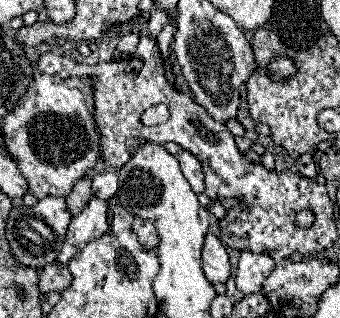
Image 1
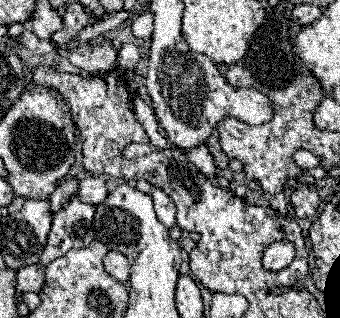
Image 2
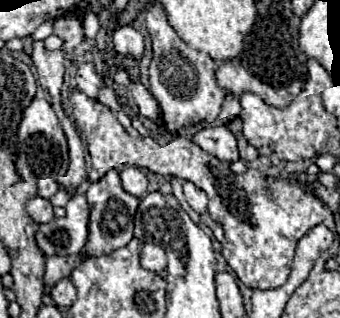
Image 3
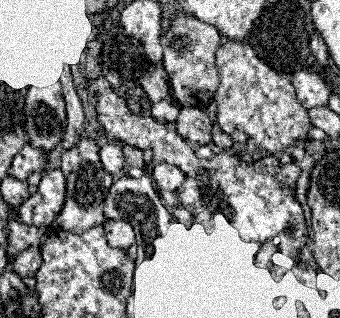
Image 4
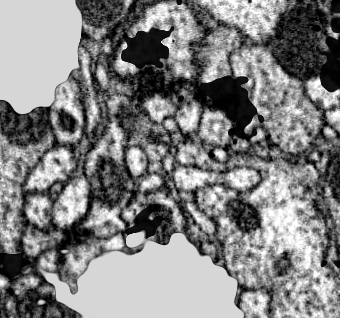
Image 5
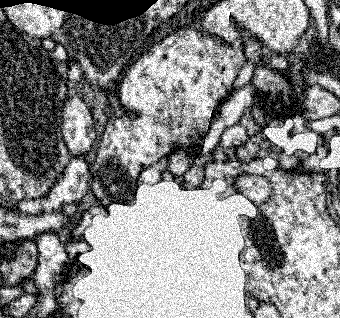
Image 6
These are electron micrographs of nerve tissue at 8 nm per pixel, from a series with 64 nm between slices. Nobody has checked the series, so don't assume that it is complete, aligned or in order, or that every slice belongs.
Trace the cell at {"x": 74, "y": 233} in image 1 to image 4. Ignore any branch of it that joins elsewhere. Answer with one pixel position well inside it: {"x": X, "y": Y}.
{"x": 87, "y": 183}

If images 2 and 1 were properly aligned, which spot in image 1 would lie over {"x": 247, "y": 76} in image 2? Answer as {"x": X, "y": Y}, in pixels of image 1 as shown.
{"x": 273, "y": 40}

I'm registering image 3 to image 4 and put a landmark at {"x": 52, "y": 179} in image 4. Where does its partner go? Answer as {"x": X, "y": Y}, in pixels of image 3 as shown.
{"x": 80, "y": 205}

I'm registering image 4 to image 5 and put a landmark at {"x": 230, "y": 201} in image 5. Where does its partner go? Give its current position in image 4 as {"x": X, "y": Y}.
{"x": 210, "y": 197}

